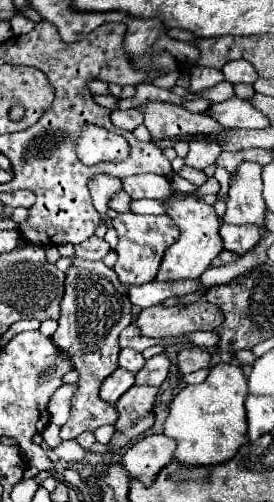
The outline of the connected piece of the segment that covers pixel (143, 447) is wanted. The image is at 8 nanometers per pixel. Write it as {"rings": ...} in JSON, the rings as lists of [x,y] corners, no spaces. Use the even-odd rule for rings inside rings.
{"rings":[[[147,435],[123,453],[121,463],[131,477],[141,479],[145,485],[149,485],[155,479],[157,471],[171,461],[173,451],[175,443],[167,435]]]}

